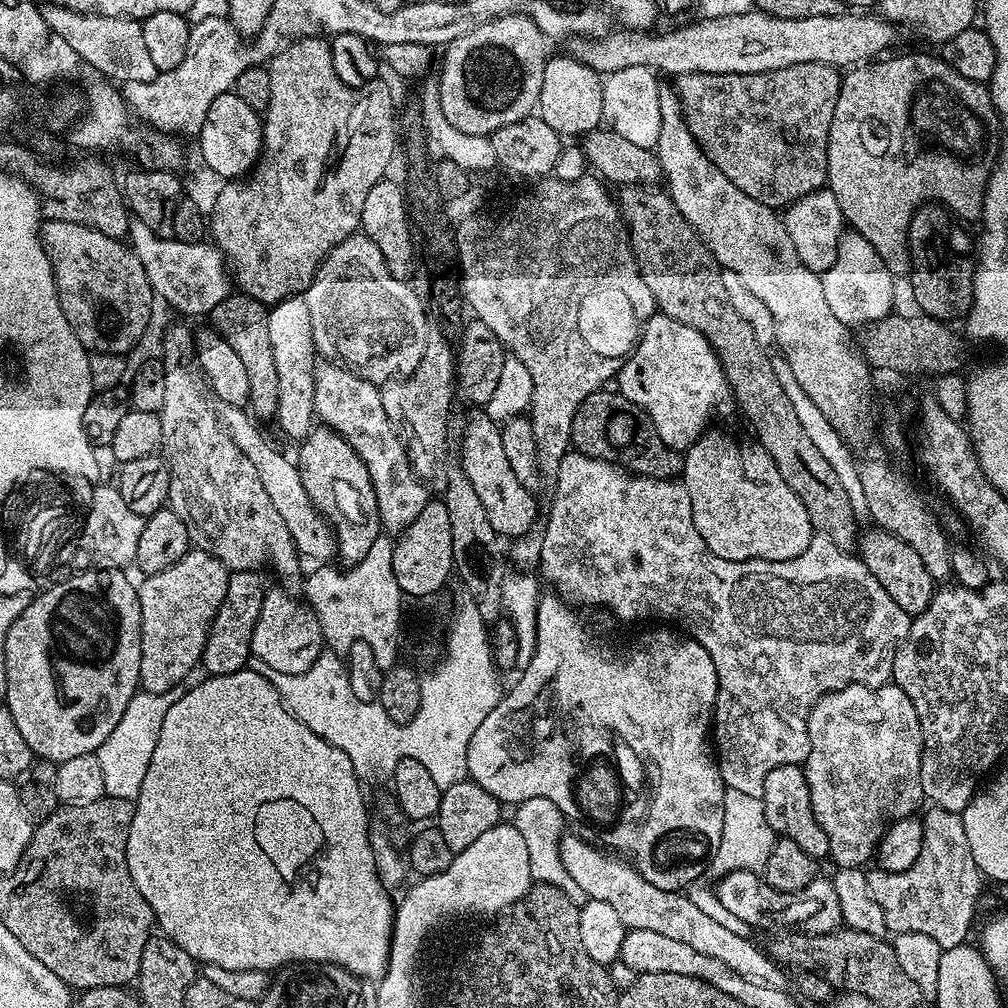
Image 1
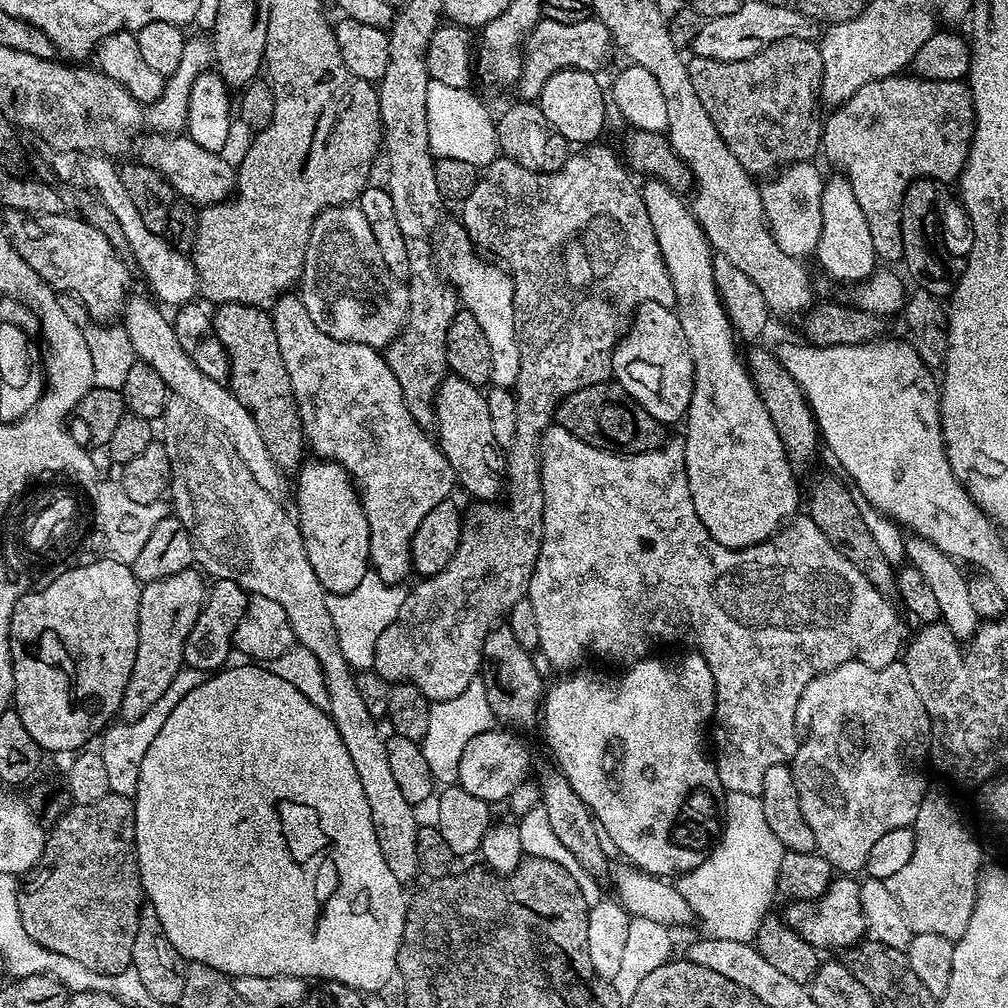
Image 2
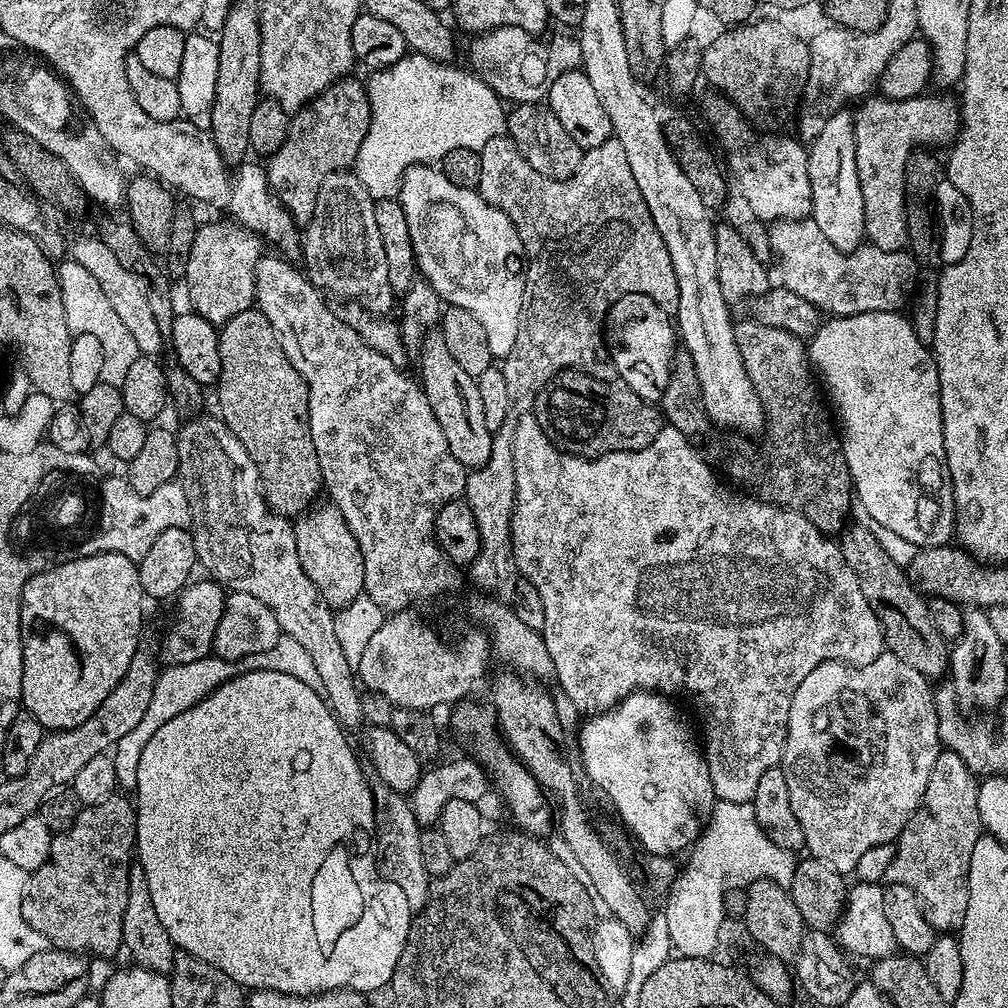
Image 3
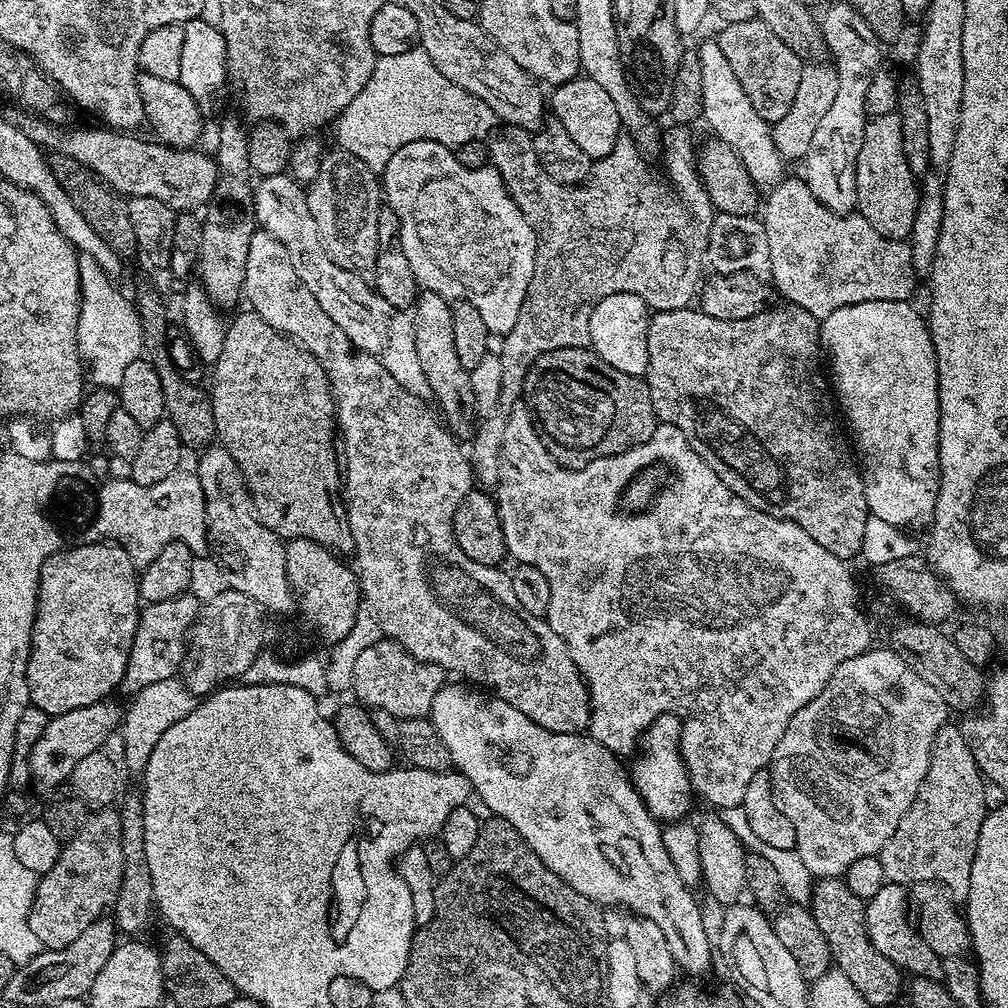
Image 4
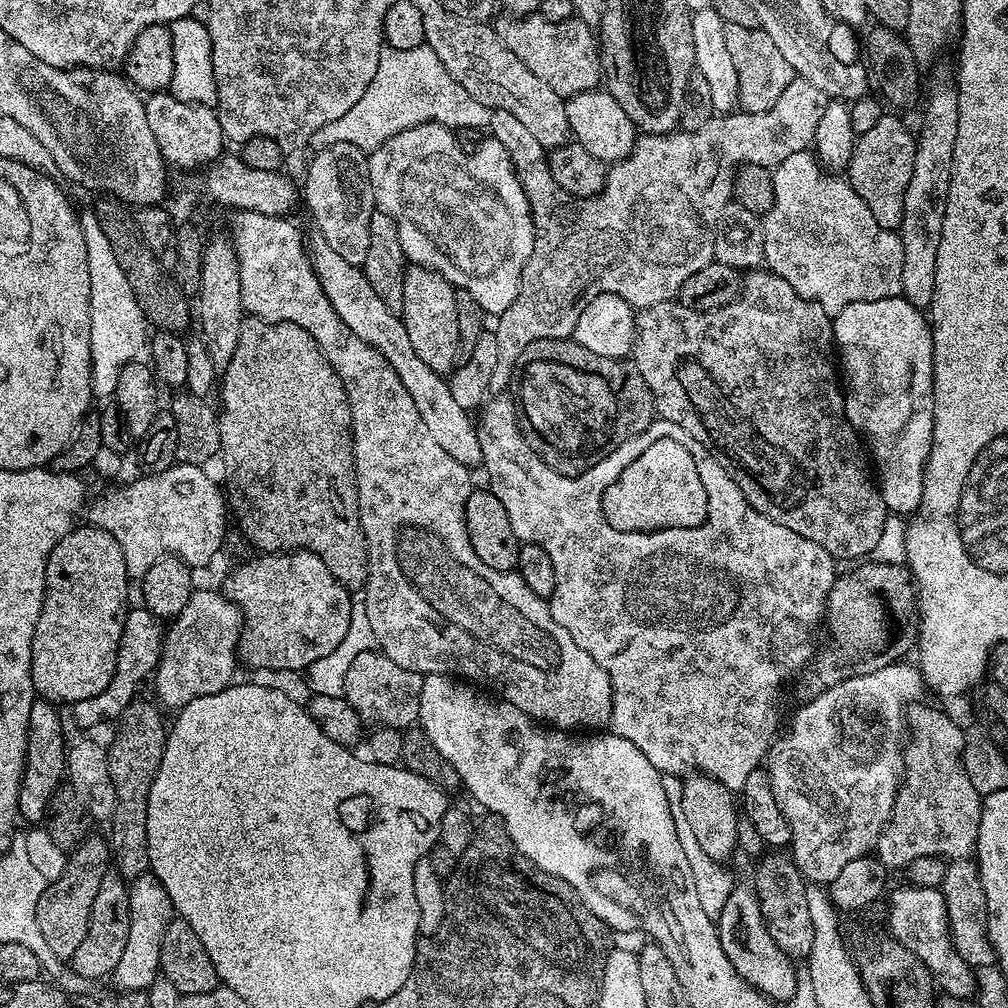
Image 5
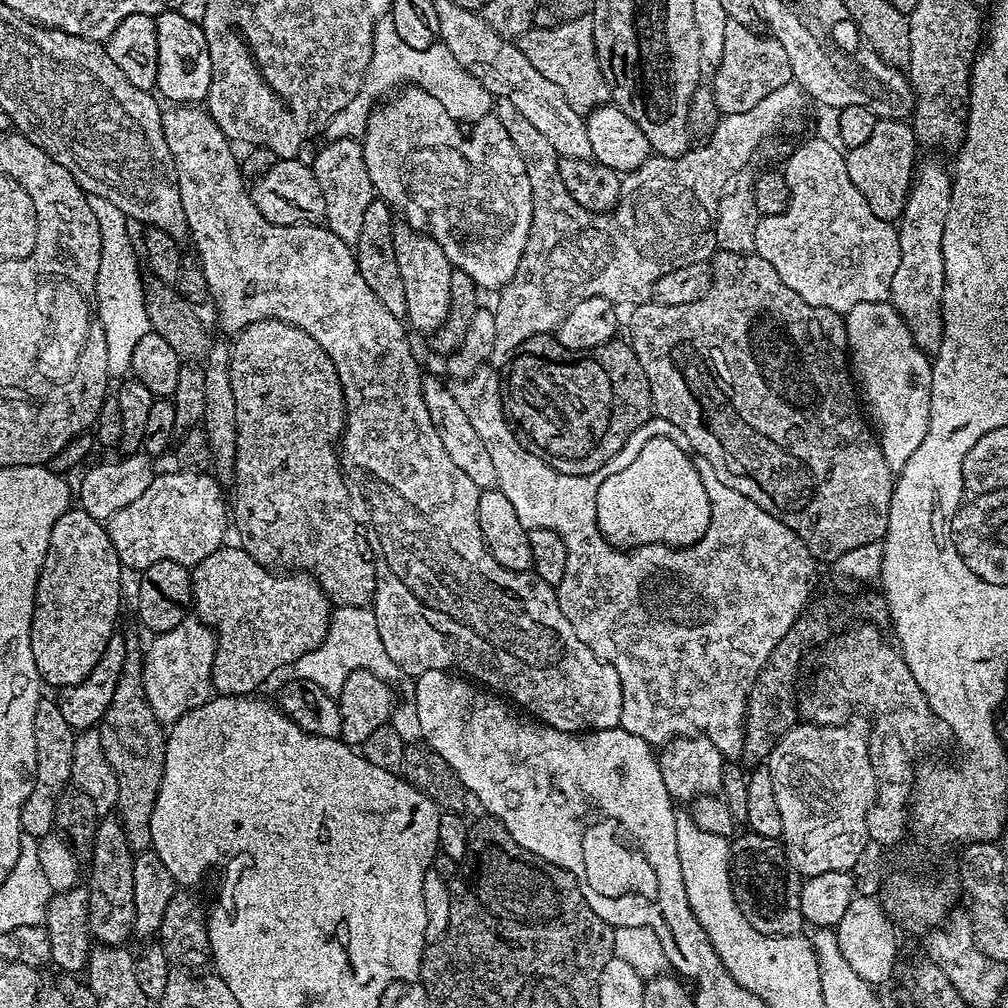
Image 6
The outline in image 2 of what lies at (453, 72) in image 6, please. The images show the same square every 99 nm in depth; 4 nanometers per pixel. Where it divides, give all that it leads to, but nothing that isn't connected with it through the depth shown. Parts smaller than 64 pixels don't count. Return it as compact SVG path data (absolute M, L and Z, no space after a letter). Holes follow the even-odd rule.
M431 81L427 90L428 145L435 159L455 158L485 168L499 153L494 116L469 89Z

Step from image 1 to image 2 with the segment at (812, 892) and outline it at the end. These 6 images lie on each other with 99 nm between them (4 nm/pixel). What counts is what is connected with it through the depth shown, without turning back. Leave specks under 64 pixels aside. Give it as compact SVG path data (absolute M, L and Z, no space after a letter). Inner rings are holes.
M837 875L831 886L817 900L797 900L789 903L787 907L784 914L782 913L783 922L817 950L847 950L865 939L866 925L860 901L860 880L851 875Z

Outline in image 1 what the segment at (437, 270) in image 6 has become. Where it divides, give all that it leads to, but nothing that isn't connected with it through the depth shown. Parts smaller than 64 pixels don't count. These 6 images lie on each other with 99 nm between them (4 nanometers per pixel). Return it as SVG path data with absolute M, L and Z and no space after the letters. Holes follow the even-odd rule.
M472 410L464 424L464 433L460 436L458 467L464 471L466 478L470 478L490 518L490 526L494 526L497 536L515 538L523 532L528 532L537 523L537 497L529 492L526 486L522 486L522 482L518 482L514 469L510 467L510 461L502 450L500 429L501 425L493 420L487 411Z

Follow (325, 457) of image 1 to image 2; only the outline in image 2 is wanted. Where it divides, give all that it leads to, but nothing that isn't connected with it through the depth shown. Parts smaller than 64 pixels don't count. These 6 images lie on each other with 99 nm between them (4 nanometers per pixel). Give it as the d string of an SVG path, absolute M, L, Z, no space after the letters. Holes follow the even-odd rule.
M305 459L298 469L299 476L300 485L294 488L294 512L306 546L306 558L310 558L310 566L314 566L325 593L346 594L370 570L370 530L360 493L352 483L352 475L332 460Z

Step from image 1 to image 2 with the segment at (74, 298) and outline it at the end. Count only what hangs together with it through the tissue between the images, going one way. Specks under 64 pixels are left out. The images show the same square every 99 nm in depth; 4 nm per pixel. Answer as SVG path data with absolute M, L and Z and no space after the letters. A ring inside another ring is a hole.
M14 208L3 213L2 226L18 254L28 263L30 270L38 274L57 293L73 292L90 311L104 322L121 315L124 305L130 297L128 287L132 284L132 276L124 265L124 256L107 241L105 234L99 233L94 226L80 219L76 214L67 216L63 211L53 216L29 216L26 212L19 212Z

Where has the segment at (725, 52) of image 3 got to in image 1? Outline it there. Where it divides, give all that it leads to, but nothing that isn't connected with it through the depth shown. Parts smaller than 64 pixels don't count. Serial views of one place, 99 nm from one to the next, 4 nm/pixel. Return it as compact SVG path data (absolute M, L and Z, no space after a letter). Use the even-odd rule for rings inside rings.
M802 62L758 74L691 72L675 77L674 91L680 99L680 110L690 134L712 165L726 174L742 194L762 202L767 208L783 210L798 198L827 185L830 122L834 118L841 79L841 73L830 64Z

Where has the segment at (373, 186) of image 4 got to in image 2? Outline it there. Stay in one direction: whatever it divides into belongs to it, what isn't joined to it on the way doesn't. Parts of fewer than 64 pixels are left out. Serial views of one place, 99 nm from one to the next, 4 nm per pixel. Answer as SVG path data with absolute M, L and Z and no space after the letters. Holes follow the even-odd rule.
M355 203L326 208L314 222L310 242L306 246L304 272L298 281L298 295L306 306L306 314L310 314L315 324L335 340L368 344L377 350L384 350L399 336L408 322L408 285L390 274L386 261L378 251L378 241L374 239L374 234L370 234L370 222L366 222L366 214L362 214Z

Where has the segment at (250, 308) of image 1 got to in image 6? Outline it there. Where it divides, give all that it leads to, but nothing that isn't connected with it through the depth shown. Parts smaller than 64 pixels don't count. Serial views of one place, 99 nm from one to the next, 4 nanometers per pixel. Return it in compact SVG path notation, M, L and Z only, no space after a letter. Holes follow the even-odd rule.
M263 320L246 326L235 333L230 347L230 386L234 390L234 406L236 407L236 471L234 473L234 485L236 484L236 501L231 501L230 512L234 517L234 528L240 531L239 547L244 548L263 568L279 566L284 570L306 572L314 577L318 586L328 595L329 601L336 606L354 606L355 608L367 608L373 603L376 594L376 565L366 555L362 547L362 536L358 531L358 525L352 516L352 505L348 503L348 491L344 475L340 473L340 457L338 445L344 434L344 391L342 382L338 378L338 370L334 370L334 362L330 362L330 354L306 334L298 326L281 320Z

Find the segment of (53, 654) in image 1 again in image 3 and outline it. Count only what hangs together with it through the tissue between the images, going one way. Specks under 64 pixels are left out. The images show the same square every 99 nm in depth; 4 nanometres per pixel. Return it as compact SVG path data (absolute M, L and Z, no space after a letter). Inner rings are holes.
M93 552L86 556L79 556L73 560L62 562L53 568L47 568L42 574L34 574L30 582L22 590L22 602L20 603L20 641L22 642L22 694L20 703L23 711L28 712L48 732L61 732L70 730L74 726L82 726L102 702L106 702L106 694L118 686L122 674L130 670L130 662L134 654L142 647L140 631L144 628L144 603L146 597L140 581L140 570L137 561L126 558L120 552Z

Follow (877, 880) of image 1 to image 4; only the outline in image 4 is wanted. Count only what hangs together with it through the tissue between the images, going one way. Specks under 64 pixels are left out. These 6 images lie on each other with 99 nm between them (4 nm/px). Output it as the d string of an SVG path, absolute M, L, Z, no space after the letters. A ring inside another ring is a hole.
M959 727L939 728L930 754L930 766L916 800L880 851L885 881L905 886L934 882L948 889L953 897L967 897L978 834L990 811L990 804L984 801L984 788L986 781Z

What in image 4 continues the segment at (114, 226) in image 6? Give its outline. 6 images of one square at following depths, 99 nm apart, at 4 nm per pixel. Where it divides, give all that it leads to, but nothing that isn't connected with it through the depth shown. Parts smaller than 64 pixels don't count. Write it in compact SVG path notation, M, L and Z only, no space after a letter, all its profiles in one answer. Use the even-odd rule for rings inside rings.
M86 255L80 256L80 317L78 318L78 347L80 355L86 361L86 372L97 389L119 389L122 374L126 366L135 360L141 359L143 348L143 332L133 301L127 300L107 273L100 268L94 258Z

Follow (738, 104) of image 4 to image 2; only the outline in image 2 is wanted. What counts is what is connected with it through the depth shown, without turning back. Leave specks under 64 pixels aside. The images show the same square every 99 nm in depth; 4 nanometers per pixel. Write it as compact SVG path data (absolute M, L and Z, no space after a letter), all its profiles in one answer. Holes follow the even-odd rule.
M812 162L789 164L779 174L773 175L767 181L768 185L763 185L760 188L760 197L764 207L764 217L768 219L768 228L772 232L773 238L778 242L778 246L782 246L782 250L787 256L811 257L822 238L822 190L826 176L825 173L820 173L814 165L815 163Z

